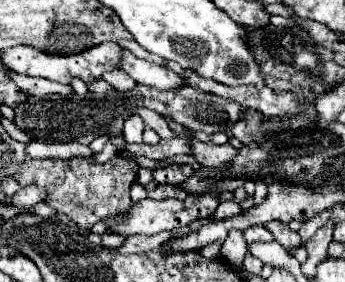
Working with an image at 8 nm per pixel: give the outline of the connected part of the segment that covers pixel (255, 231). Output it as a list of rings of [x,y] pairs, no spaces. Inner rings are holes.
[[[252,226],[244,232],[244,238],[246,242],[272,242],[274,236],[272,232],[268,232],[264,226]]]

